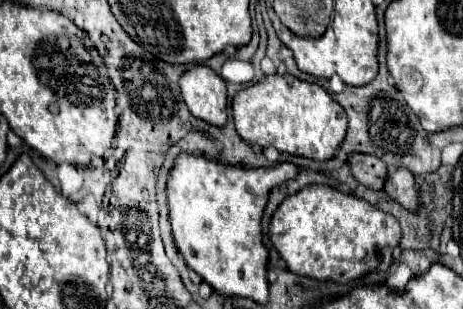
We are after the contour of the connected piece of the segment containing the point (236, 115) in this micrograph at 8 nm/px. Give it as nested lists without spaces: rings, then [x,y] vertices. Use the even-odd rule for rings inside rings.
[[[267,75],[251,89],[243,89],[233,97],[233,119],[237,133],[255,145],[277,147],[281,153],[303,155],[325,161],[333,157],[339,141],[347,131],[343,107],[317,83],[297,79],[295,75]]]

